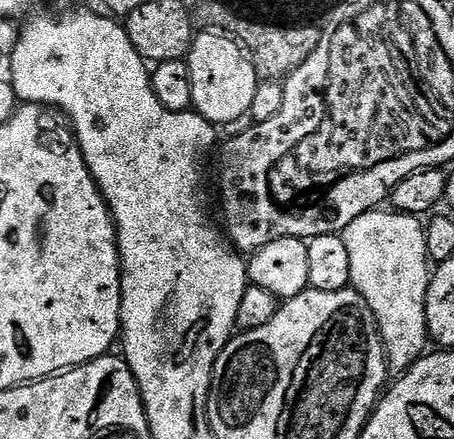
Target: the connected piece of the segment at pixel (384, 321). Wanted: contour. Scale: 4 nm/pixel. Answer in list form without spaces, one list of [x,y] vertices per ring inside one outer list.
[[[374,210],[355,218],[355,222],[345,228],[343,239],[347,258],[351,258],[350,285],[371,306],[385,343],[385,357],[389,359],[390,369],[400,374],[426,355],[425,344],[430,343],[425,299],[431,279],[431,261],[425,245],[425,224],[416,216],[402,216],[392,210]]]

